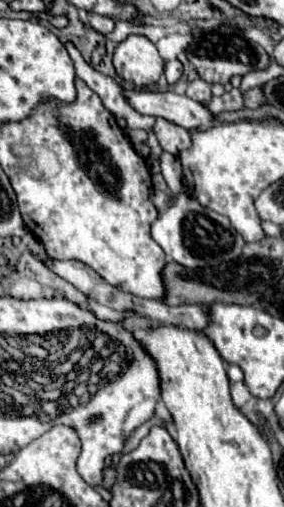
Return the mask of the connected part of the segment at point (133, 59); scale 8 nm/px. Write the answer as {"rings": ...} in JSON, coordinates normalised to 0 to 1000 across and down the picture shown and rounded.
{"rings":[[[489,67],[447,71],[412,87],[398,107],[398,130],[412,146],[468,162],[482,174],[532,170],[574,146],[574,114],[560,110],[546,87]]]}

